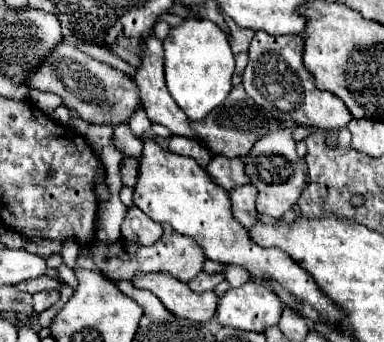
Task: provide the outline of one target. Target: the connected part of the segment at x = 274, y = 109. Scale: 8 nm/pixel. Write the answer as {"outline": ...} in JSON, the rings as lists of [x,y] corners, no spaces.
{"outline":[[[258,30],[250,42],[250,62],[242,74],[242,84],[248,96],[282,122],[294,120],[298,124],[322,130],[340,130],[348,126],[348,122],[352,120],[350,112],[346,110],[346,106],[342,106],[342,100],[338,96],[314,86],[314,74],[306,70],[302,62],[302,50],[302,36],[272,36]]]}

